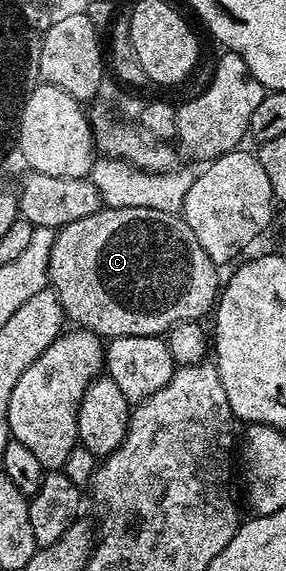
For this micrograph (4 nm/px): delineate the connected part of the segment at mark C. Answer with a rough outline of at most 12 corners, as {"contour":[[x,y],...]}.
{"contour":[[100,207],[47,280],[98,337],[202,322],[220,270],[182,216]]}

